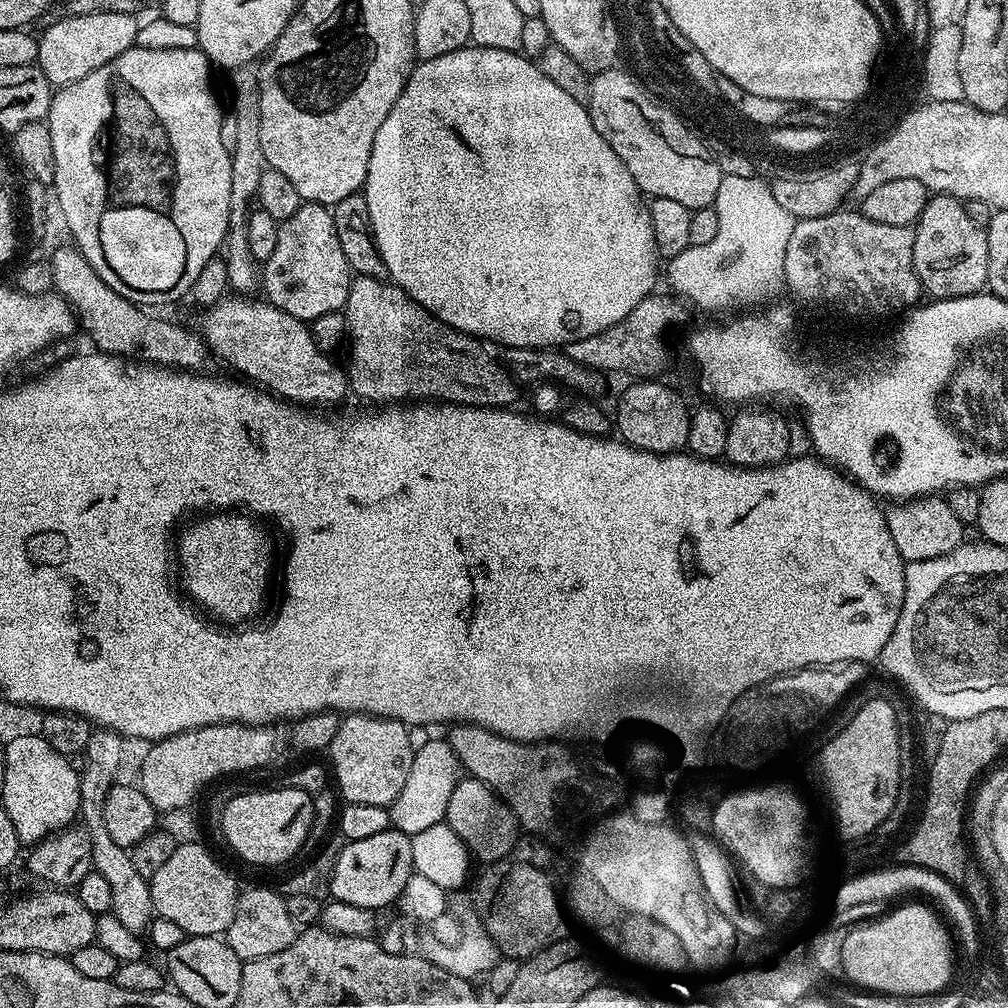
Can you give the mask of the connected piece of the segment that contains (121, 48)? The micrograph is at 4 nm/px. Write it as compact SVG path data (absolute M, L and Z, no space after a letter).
M82 14L81 16L61 15L61 20L56 20L44 33L39 33L38 58L36 64L46 74L46 78L54 86L63 86L78 82L78 78L86 78L90 70L98 70L98 66L106 66L118 54L122 54L127 48L136 43L136 30L138 20L135 15L126 14Z

